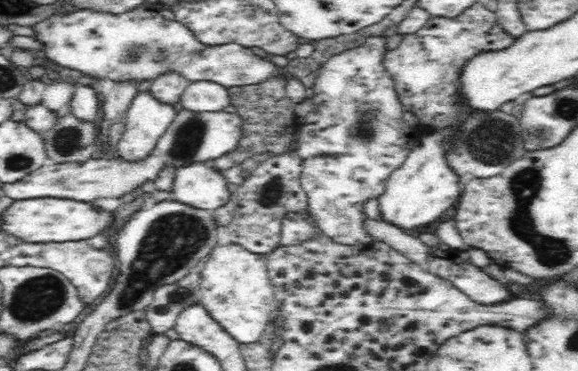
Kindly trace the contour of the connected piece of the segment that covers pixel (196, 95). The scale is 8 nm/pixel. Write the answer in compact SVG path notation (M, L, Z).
M209 80L190 81L180 96L180 103L185 109L197 112L223 110L231 104L228 88Z

